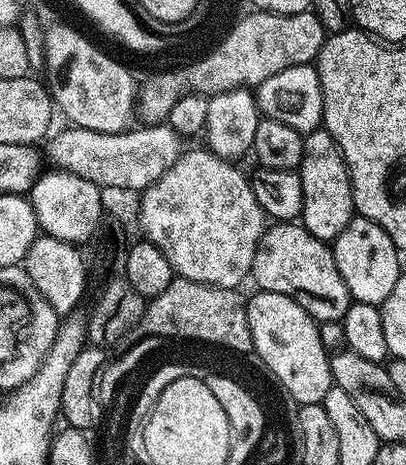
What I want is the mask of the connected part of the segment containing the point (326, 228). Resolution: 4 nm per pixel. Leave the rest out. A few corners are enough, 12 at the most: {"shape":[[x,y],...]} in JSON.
{"shape":[[304,138],[302,224],[325,243],[354,216],[336,140]]}

